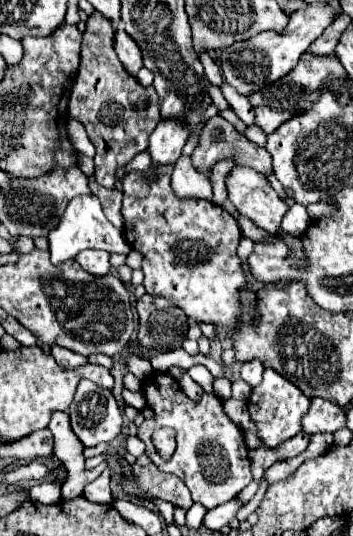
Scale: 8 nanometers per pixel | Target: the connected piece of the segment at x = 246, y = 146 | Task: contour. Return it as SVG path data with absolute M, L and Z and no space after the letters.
M219 114L213 116L213 118L207 122L207 126L205 126L203 132L201 132L199 146L197 146L195 152L191 154L191 162L193 162L195 170L199 170L199 174L203 174L205 178L211 178L213 166L215 166L219 160L231 158L231 160L235 162L235 166L249 166L249 168L257 170L259 174L263 174L265 178L269 178L269 176L273 174L271 154L269 154L265 148L249 142L245 136L239 136L239 134L237 134L237 136L227 136L227 126L233 126L233 124L229 124L229 122L227 122L223 116L219 116Z

